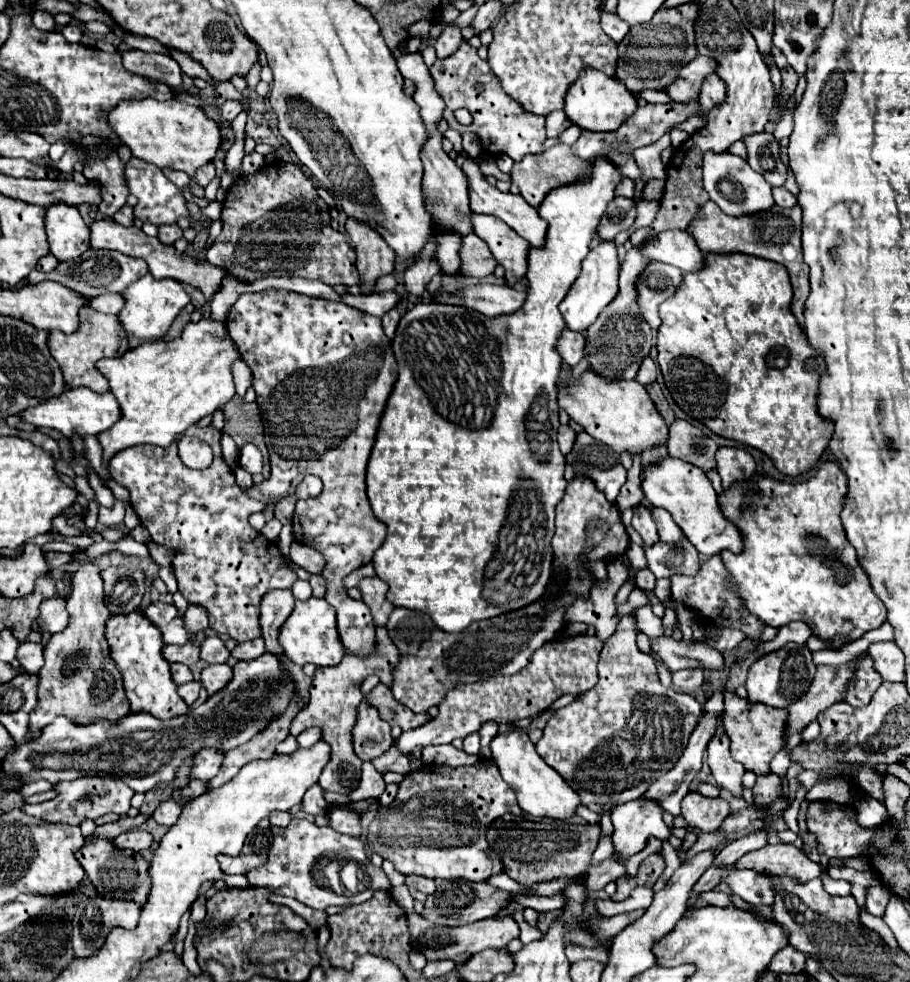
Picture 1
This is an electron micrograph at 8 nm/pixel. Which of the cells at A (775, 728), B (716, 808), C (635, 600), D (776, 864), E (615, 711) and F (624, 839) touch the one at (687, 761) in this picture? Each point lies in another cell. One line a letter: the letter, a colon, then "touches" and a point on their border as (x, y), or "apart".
A: touches (723, 703)
B: touches (682, 801)
C: apart
D: apart
E: touches (679, 756)
F: touches (655, 801)

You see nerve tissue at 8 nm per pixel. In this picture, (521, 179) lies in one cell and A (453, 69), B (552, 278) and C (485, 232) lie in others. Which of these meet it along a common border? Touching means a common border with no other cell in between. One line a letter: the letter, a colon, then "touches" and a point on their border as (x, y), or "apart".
A: touches (530, 155)
B: touches (568, 184)
C: apart

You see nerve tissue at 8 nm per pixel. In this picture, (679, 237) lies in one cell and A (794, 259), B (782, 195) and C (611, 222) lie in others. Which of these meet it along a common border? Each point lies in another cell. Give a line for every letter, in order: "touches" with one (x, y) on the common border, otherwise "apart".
A: touches (695, 241)
B: apart
C: apart

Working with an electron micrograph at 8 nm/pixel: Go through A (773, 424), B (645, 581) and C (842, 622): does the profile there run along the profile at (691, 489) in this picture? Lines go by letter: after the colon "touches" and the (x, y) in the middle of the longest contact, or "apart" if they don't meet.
A: apart
B: apart
C: touches (735, 525)

